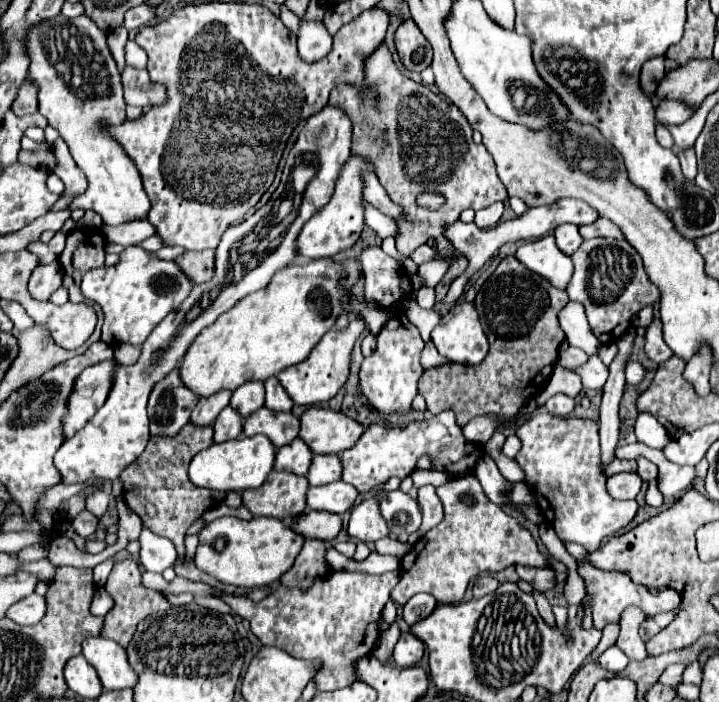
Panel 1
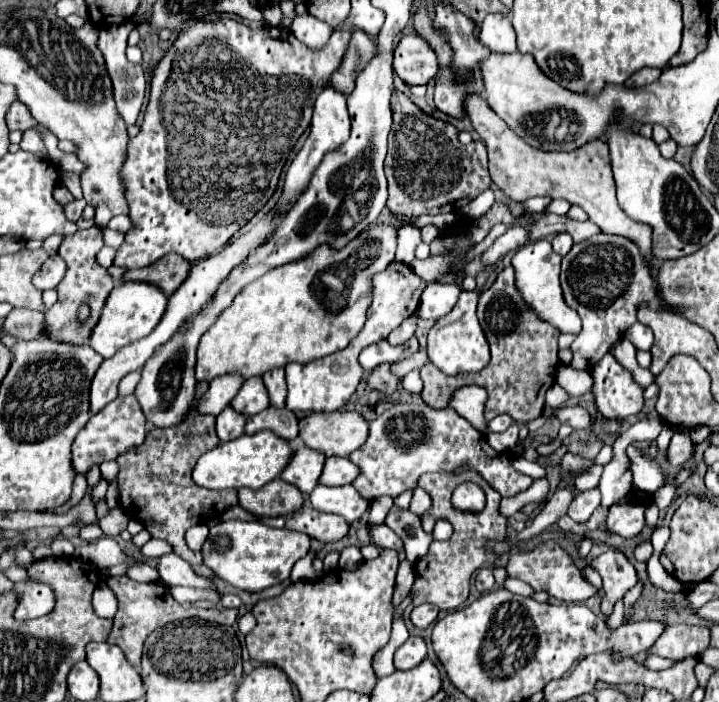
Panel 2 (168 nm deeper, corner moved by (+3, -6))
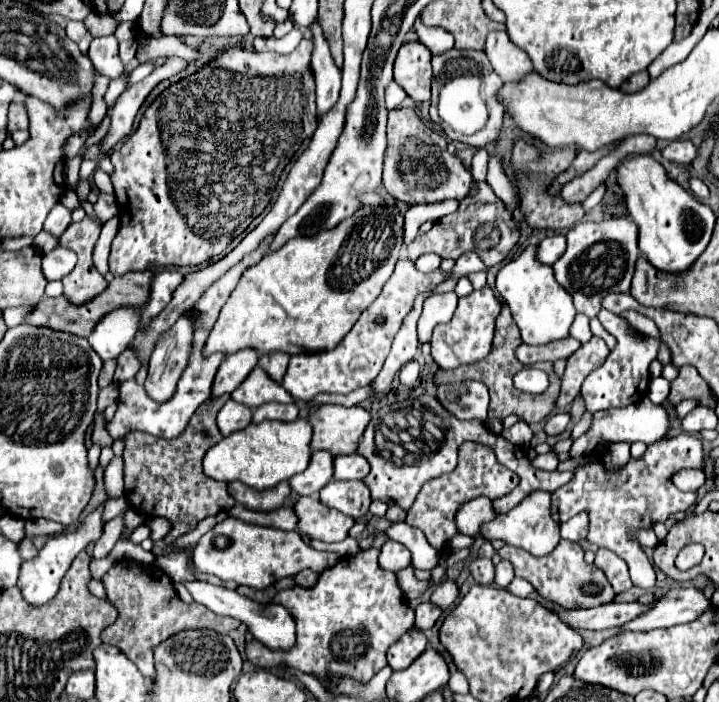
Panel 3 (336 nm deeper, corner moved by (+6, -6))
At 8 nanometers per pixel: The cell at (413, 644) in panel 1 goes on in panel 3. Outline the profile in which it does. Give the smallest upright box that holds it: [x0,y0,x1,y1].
[388,630,426,670]

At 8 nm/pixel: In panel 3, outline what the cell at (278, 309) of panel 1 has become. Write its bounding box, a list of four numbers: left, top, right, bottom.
[202,206,404,398]

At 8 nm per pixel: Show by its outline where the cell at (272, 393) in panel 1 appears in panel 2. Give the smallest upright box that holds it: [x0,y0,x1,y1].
[263,370,287,408]

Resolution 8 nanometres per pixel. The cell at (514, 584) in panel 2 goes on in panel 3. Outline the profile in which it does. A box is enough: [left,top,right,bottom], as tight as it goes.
[494,560,514,588]

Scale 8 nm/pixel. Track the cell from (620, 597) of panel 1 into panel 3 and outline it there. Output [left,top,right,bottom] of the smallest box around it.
[594,548,632,594]

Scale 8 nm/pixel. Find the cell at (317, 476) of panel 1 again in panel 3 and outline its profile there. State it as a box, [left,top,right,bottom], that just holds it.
[334,456,370,480]

